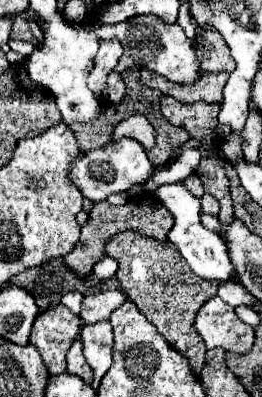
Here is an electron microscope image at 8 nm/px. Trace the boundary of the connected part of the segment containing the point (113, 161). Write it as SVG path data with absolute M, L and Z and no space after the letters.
M123 137L117 143L105 145L103 149L87 151L79 157L77 163L73 163L71 169L71 181L79 187L79 191L95 201L107 199L111 193L123 193L135 183L145 183L147 177L153 173L153 165L143 149L143 145L133 137Z

